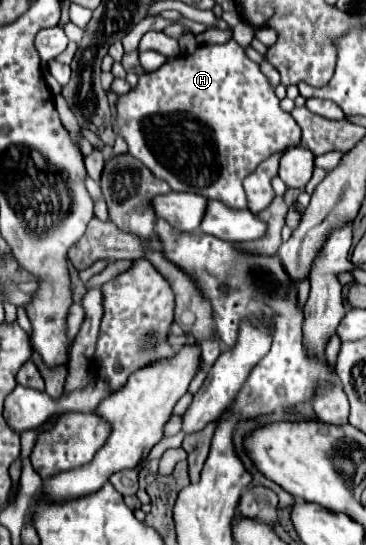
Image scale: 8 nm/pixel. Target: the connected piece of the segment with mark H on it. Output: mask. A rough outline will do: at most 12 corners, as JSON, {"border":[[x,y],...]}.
{"border":[[233,38],[139,76],[113,130],[175,192],[247,208],[301,128]]}

